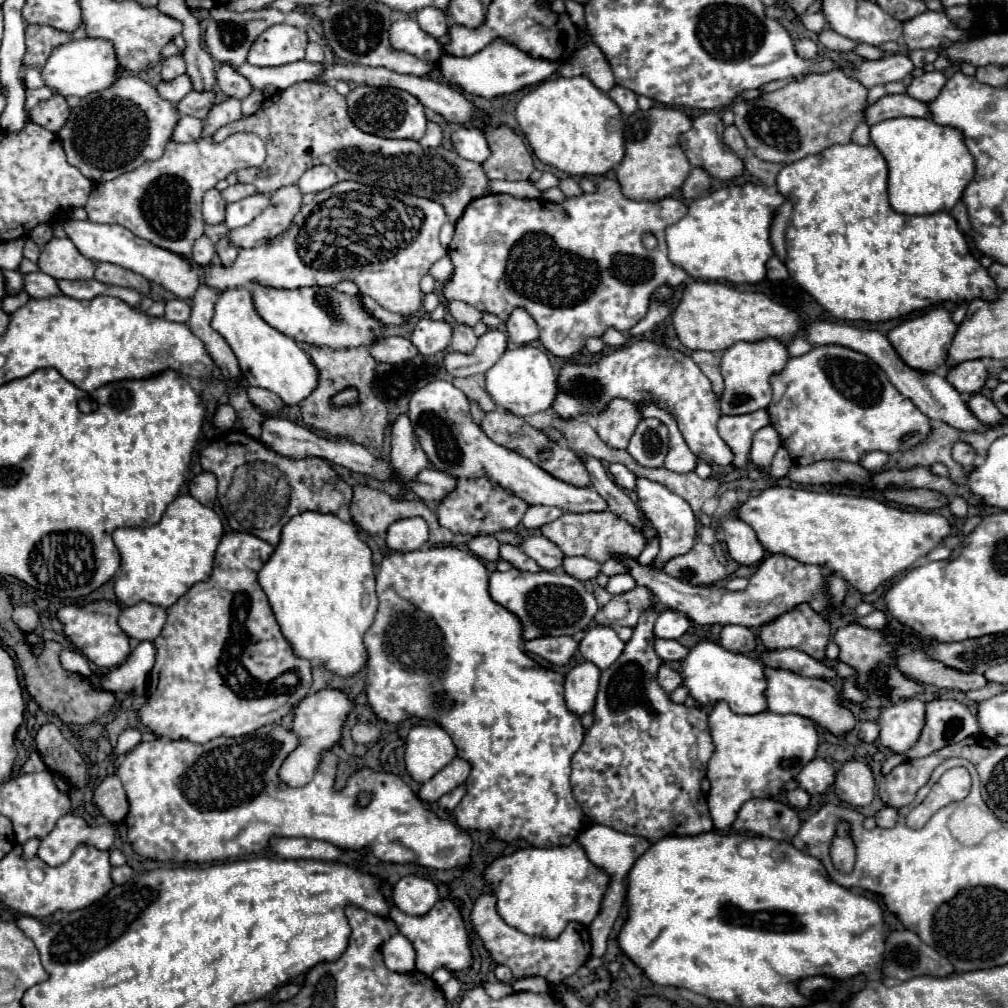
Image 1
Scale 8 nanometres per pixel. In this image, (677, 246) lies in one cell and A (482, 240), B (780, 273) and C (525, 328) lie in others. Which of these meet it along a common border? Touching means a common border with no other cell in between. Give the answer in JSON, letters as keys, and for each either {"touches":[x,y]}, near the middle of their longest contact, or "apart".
{"A":{"touches":[666,248]},"B":{"touches":[766,267]},"C":"apart"}

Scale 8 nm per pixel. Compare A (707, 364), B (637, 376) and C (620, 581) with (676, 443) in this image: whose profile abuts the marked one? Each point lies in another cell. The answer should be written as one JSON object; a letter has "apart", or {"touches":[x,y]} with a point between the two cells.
{"A":"apart","B":{"touches":[683,438]},"C":"apart"}

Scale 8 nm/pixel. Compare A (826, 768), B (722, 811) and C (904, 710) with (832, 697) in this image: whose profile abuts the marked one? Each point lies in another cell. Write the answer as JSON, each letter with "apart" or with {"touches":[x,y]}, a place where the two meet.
{"A":"apart","B":{"touches":[796,714]},"C":"apart"}

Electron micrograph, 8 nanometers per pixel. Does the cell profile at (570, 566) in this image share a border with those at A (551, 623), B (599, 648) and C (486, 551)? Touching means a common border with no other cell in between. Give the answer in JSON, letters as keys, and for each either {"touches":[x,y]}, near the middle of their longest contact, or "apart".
{"A":{"touches":[571,575]},"B":"apart","C":"apart"}

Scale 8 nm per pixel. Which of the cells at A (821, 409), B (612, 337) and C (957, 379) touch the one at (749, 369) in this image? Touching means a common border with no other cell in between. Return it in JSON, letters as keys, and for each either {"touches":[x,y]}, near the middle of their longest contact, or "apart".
{"A":{"touches":[770,383]},"B":"apart","C":"apart"}

